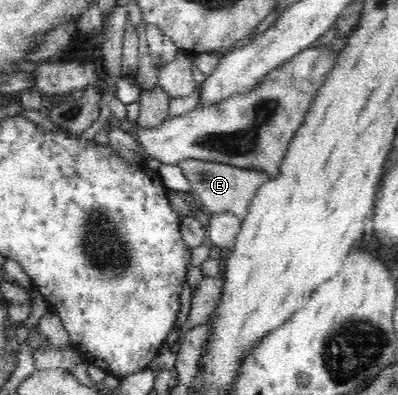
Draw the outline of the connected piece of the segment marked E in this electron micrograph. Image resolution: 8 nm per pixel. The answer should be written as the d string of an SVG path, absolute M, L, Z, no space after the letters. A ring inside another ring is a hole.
M189 159L181 161L178 166L191 184L190 193L205 213L212 215L229 212L236 215L241 222L245 220L256 191L270 179L261 171L241 169L223 163Z

